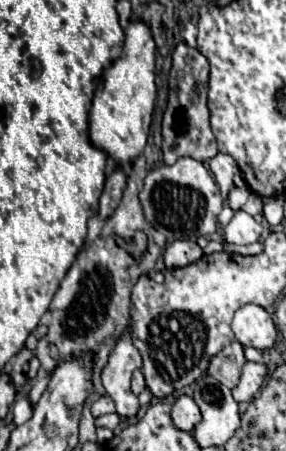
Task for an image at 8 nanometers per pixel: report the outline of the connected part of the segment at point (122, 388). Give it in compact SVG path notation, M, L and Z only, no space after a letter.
M124 334L102 370L102 384L116 404L116 414L128 420L136 418L140 412L138 396L134 396L130 390L130 376L138 368L142 368L140 352L130 342L130 334Z

